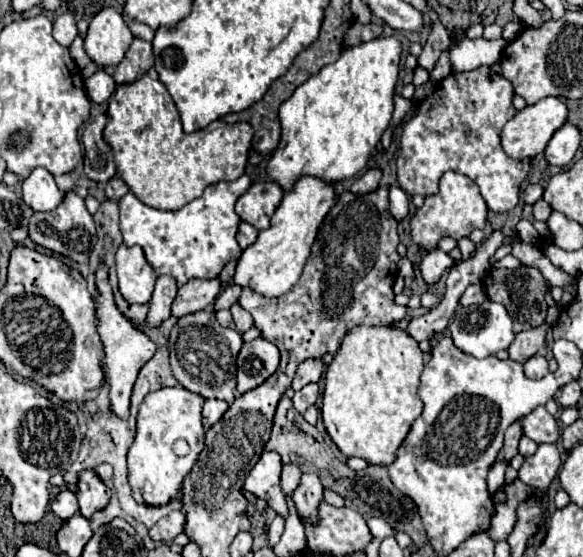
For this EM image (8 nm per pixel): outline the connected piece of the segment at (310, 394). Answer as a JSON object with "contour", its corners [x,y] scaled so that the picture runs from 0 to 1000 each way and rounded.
{"contour":[[[532,686],[532,689],[525,689],[518,700],[511,700],[511,704],[504,707],[501,722],[504,722],[504,732],[508,732],[515,743],[521,743],[521,736],[525,736],[528,729],[539,729],[542,715],[545,715],[545,689]]]}

